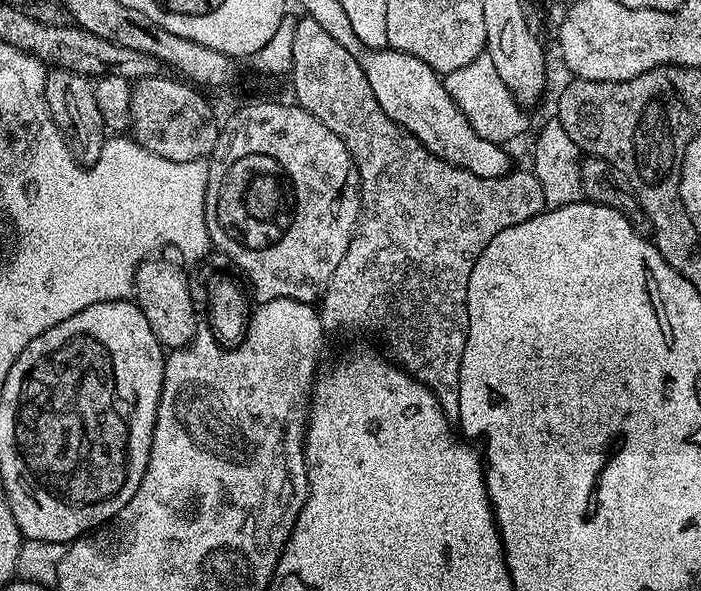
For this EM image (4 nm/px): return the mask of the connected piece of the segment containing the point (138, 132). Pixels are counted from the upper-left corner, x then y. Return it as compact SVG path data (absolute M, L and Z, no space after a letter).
M164 75L145 76L144 79L137 80L131 85L128 124L131 139L146 150L166 158L170 164L195 164L211 157L220 137L221 125L218 120L216 124L216 116L212 113L211 106L204 101L205 93L183 79Z

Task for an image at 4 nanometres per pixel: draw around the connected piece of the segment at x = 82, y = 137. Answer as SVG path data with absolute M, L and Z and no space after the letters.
M53 67L44 78L44 101L52 121L56 123L56 129L77 164L87 166L95 162L104 145L106 129L98 110L93 81L68 68Z

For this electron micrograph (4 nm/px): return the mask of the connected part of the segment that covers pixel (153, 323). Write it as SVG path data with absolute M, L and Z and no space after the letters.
M160 258L145 260L136 271L134 300L143 310L146 322L150 322L150 330L154 330L165 349L183 348L198 331L198 314L190 302L190 280L184 277L178 265L156 259Z

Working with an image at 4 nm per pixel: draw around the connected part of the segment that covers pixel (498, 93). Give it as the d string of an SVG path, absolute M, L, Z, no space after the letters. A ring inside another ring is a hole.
M487 54L474 58L462 70L454 70L443 77L446 90L450 98L462 110L466 122L482 138L501 146L511 145L511 140L516 140L528 128L528 116L525 109L510 94L506 82L498 78L498 70L494 70L494 62Z

